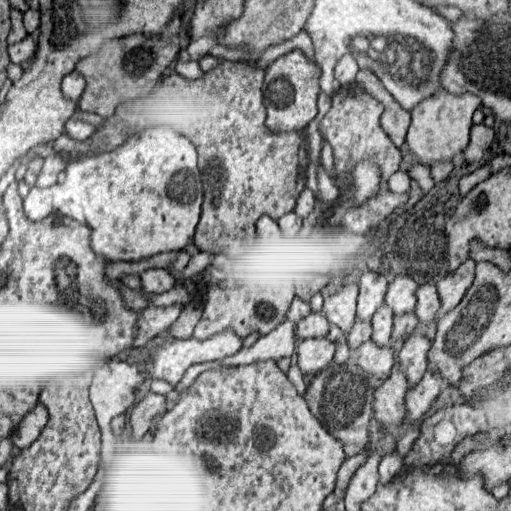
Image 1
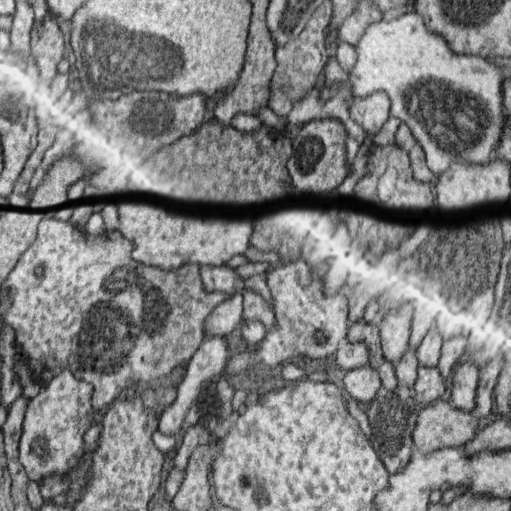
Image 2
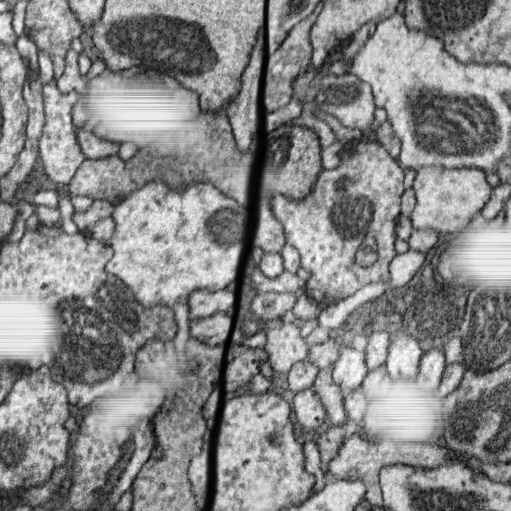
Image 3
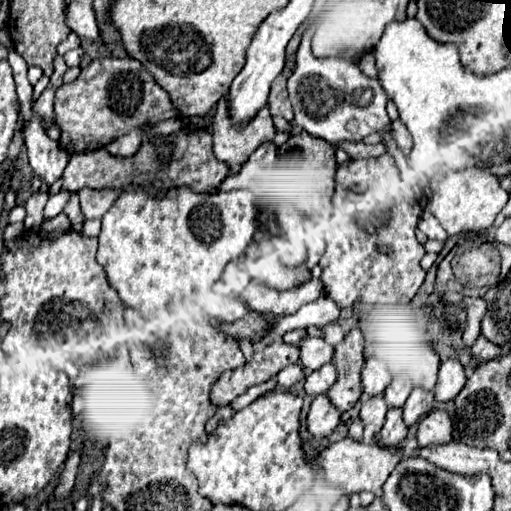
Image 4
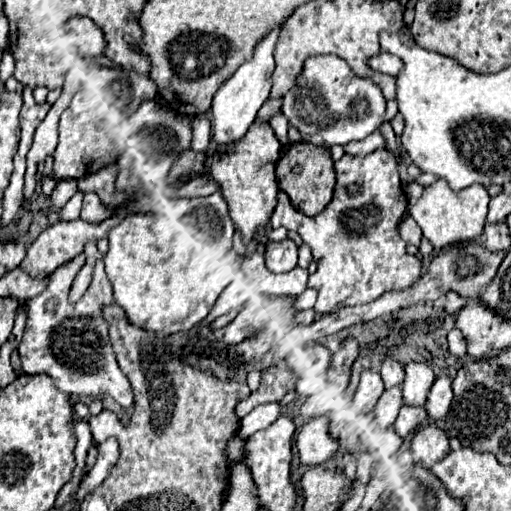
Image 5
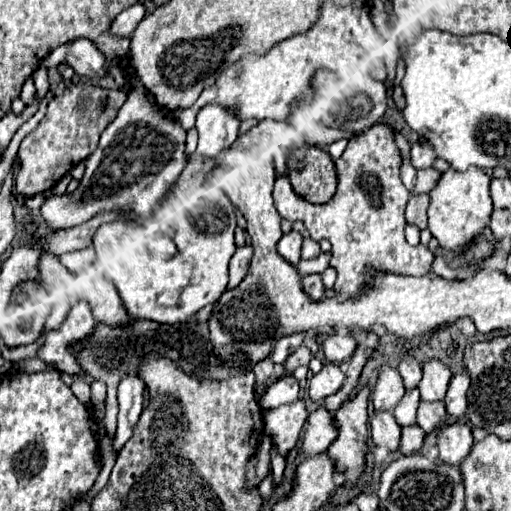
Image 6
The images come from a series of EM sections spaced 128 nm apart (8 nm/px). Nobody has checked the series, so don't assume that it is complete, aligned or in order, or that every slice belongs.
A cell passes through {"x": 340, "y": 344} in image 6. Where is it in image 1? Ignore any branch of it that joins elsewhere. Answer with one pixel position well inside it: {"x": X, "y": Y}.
{"x": 251, "y": 295}

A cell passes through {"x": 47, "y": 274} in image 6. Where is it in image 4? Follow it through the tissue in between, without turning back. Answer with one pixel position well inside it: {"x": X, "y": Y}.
{"x": 146, "y": 478}

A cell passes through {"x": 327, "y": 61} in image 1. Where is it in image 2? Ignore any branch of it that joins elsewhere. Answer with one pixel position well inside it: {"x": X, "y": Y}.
{"x": 397, "y": 56}

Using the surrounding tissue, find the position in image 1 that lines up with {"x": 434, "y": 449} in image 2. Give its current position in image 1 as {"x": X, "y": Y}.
{"x": 384, "y": 426}

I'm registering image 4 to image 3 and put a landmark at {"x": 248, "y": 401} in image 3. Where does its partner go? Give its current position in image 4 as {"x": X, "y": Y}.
{"x": 266, "y": 400}

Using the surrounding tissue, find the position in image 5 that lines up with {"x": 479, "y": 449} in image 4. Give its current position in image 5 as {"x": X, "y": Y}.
{"x": 469, "y": 453}

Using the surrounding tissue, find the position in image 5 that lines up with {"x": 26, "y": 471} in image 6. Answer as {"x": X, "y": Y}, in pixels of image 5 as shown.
{"x": 17, "y": 472}

